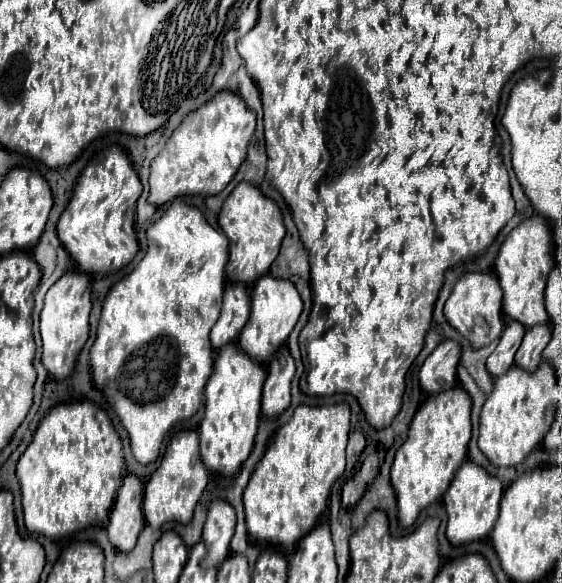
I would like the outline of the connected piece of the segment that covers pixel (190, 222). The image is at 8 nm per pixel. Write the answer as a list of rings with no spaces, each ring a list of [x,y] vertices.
[[[180,200],[172,202],[172,206],[146,230],[146,240],[148,240],[148,252],[146,256],[140,260],[140,264],[126,276],[122,278],[118,284],[114,284],[102,304],[102,316],[100,316],[100,322],[98,322],[98,332],[96,332],[96,342],[90,350],[90,364],[92,364],[92,378],[96,382],[98,388],[102,388],[102,392],[106,394],[110,406],[114,408],[114,412],[118,414],[120,422],[124,424],[124,428],[128,430],[130,434],[130,444],[132,444],[132,452],[134,452],[134,458],[140,462],[140,464],[150,464],[150,462],[156,462],[158,454],[160,454],[160,446],[162,446],[162,440],[164,436],[168,434],[168,430],[178,424],[180,420],[188,420],[192,414],[196,414],[196,410],[200,408],[200,402],[204,400],[204,388],[206,388],[206,382],[210,378],[210,372],[212,372],[212,344],[210,344],[210,330],[212,330],[212,324],[218,320],[218,312],[220,312],[220,306],[222,306],[222,290],[224,290],[224,282],[226,282],[226,274],[224,274],[224,268],[226,268],[226,262],[228,262],[228,240],[224,234],[216,232],[204,218],[204,214],[194,208],[194,206],[188,206]]]

